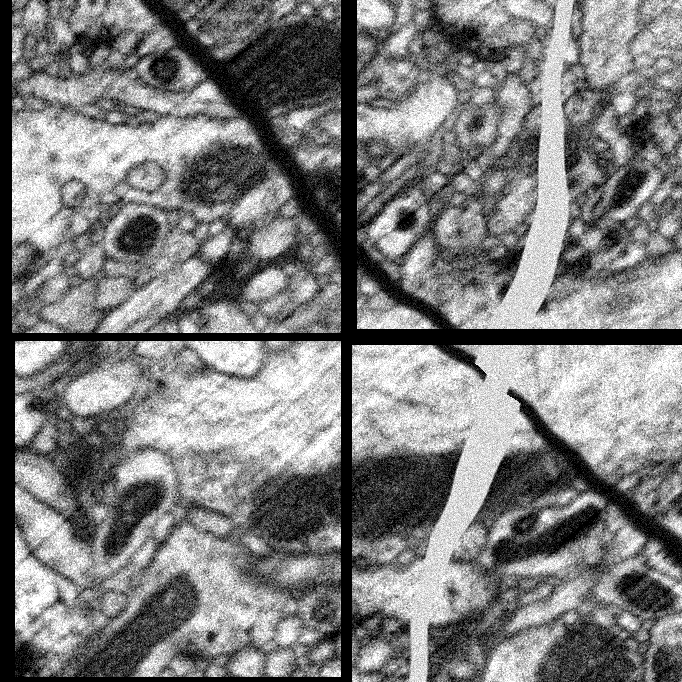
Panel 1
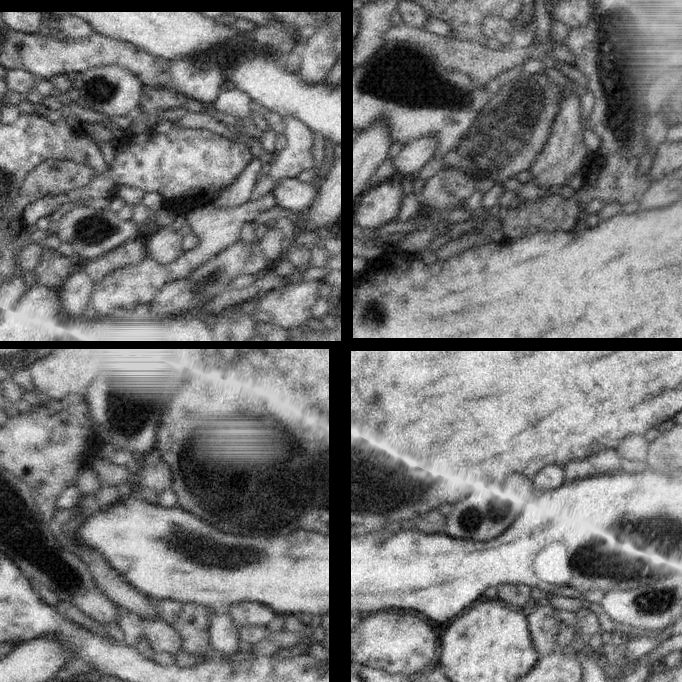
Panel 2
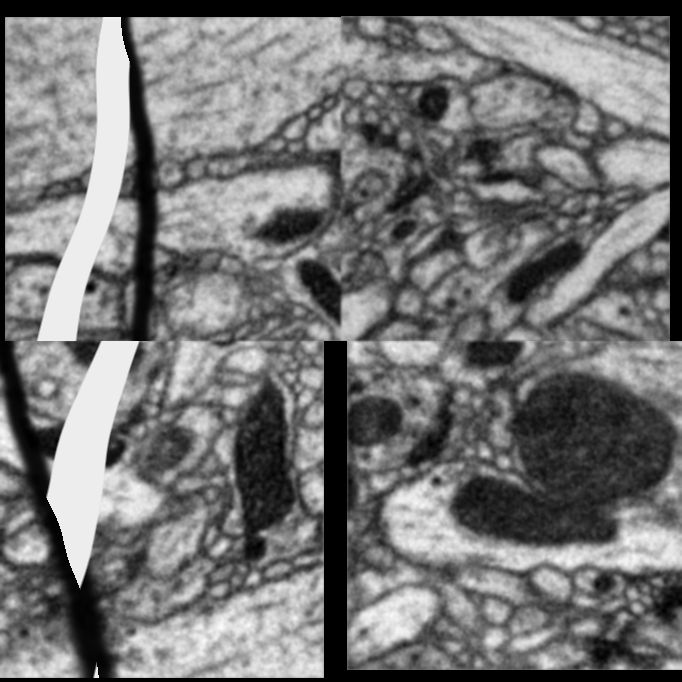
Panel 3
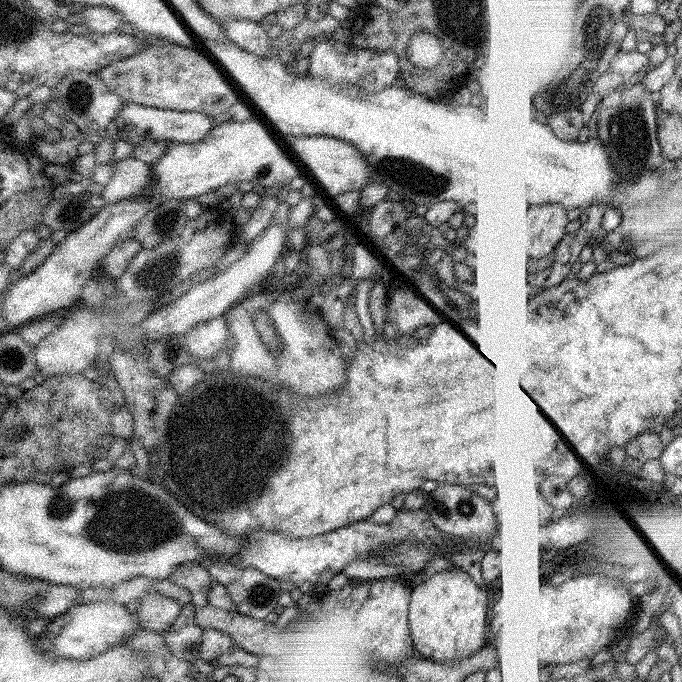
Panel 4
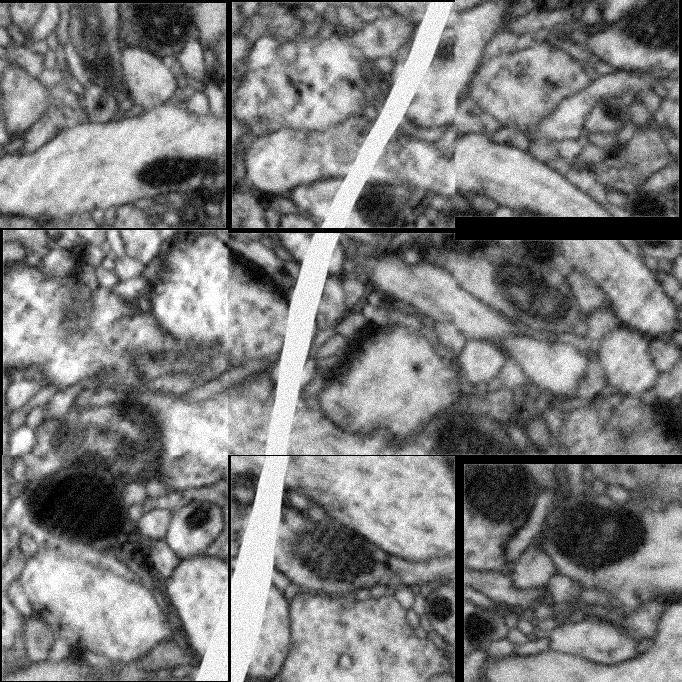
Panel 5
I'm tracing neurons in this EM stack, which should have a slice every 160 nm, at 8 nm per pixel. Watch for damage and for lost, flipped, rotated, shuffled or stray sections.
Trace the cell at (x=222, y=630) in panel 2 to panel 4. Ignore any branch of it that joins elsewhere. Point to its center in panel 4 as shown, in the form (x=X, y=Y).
(x=192, y=576)

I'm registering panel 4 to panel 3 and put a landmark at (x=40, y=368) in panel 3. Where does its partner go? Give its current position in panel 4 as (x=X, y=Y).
(x=416, y=38)

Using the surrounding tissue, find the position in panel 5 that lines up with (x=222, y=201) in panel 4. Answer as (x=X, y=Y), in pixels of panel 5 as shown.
(x=462, y=203)

